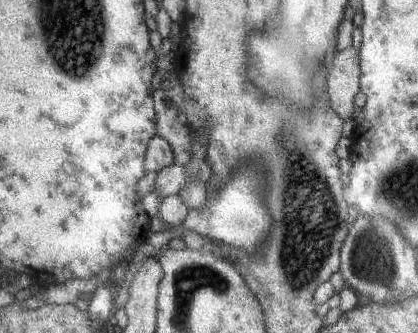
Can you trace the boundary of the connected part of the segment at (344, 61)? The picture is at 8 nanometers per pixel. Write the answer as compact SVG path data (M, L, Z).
M354 46L336 52L328 68L326 85L330 105L344 120L353 118L354 98L361 91L360 52Z

